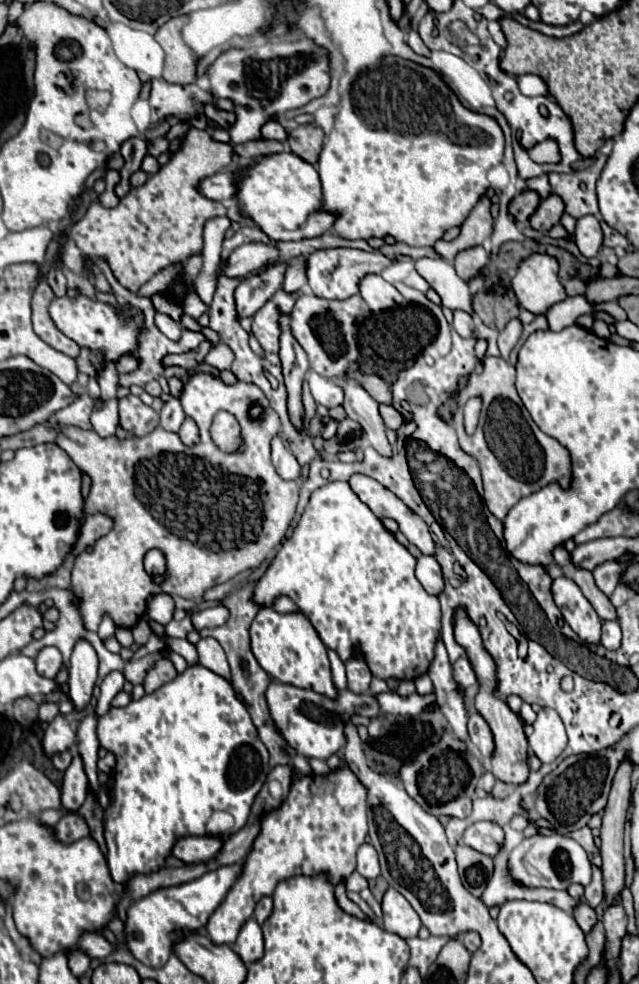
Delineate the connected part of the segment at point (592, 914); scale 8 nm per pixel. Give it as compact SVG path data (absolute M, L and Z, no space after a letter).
M583 900L577 902L577 906L573 910L573 916L575 916L575 920L577 920L577 924L581 926L583 932L589 932L593 928L593 924L597 922L597 912Z

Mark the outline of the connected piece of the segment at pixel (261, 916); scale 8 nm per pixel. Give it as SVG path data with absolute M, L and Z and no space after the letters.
M267 896L261 898L261 900L257 902L257 906L255 906L255 920L257 920L259 924L263 924L263 922L269 918L271 910L273 910L273 900L267 898Z

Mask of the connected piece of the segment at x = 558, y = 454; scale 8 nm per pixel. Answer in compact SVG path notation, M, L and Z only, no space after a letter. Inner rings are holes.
M485 358L483 372L471 374L467 386L461 390L459 408L453 414L453 426L459 436L461 448L475 456L481 466L483 486L485 486L485 504L497 518L505 518L507 512L521 500L543 488L545 484L559 482L561 486L569 484L569 452L551 436L543 434L539 426L529 416L515 390L515 368L503 358ZM467 398L481 398L481 414L475 434L467 434L463 428L463 406Z

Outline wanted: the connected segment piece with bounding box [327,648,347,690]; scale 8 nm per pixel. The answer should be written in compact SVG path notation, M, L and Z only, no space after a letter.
M327 648L327 656L329 656L329 662L331 662L331 676L333 676L335 688L337 688L337 690L347 688L347 680L345 680L345 664L341 662L341 658L339 658L331 648Z

